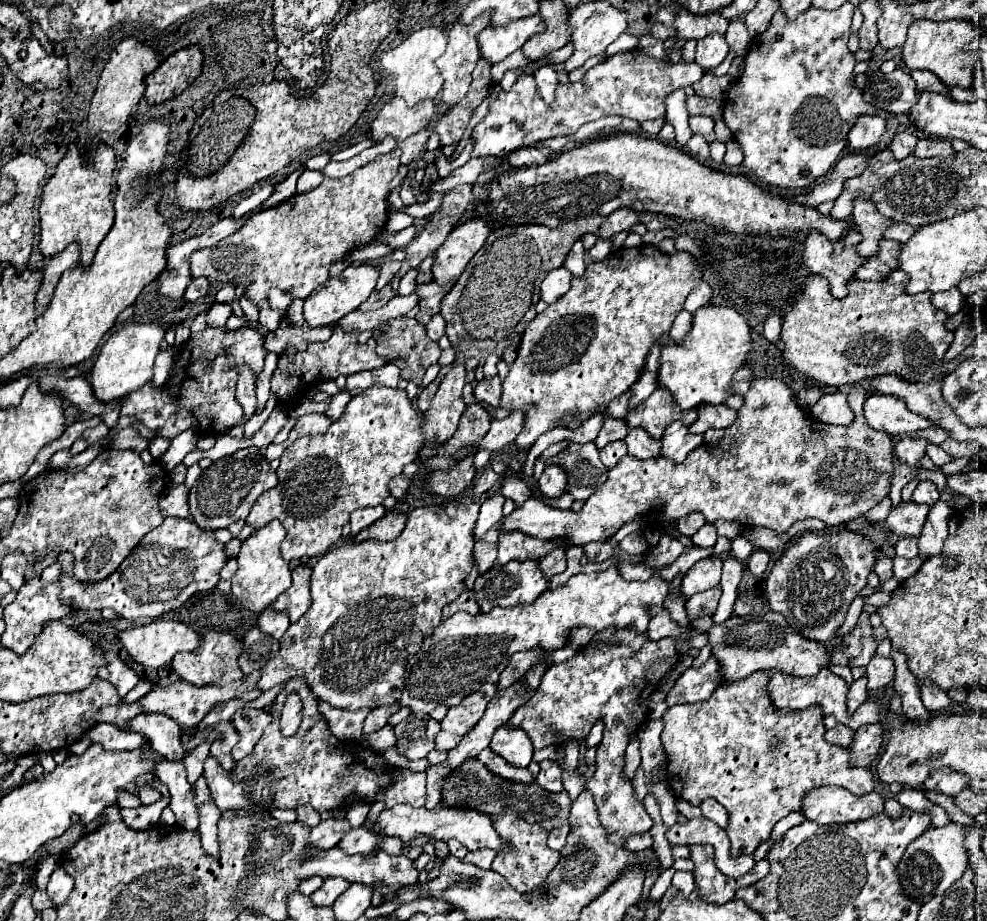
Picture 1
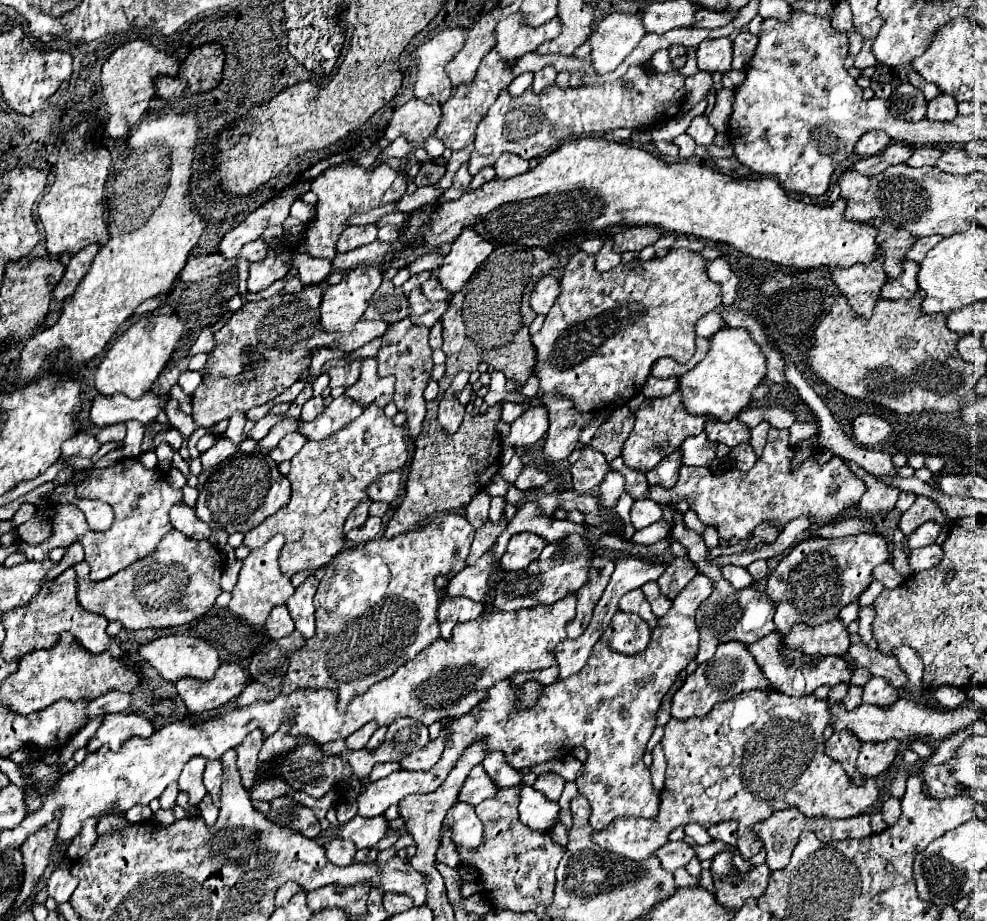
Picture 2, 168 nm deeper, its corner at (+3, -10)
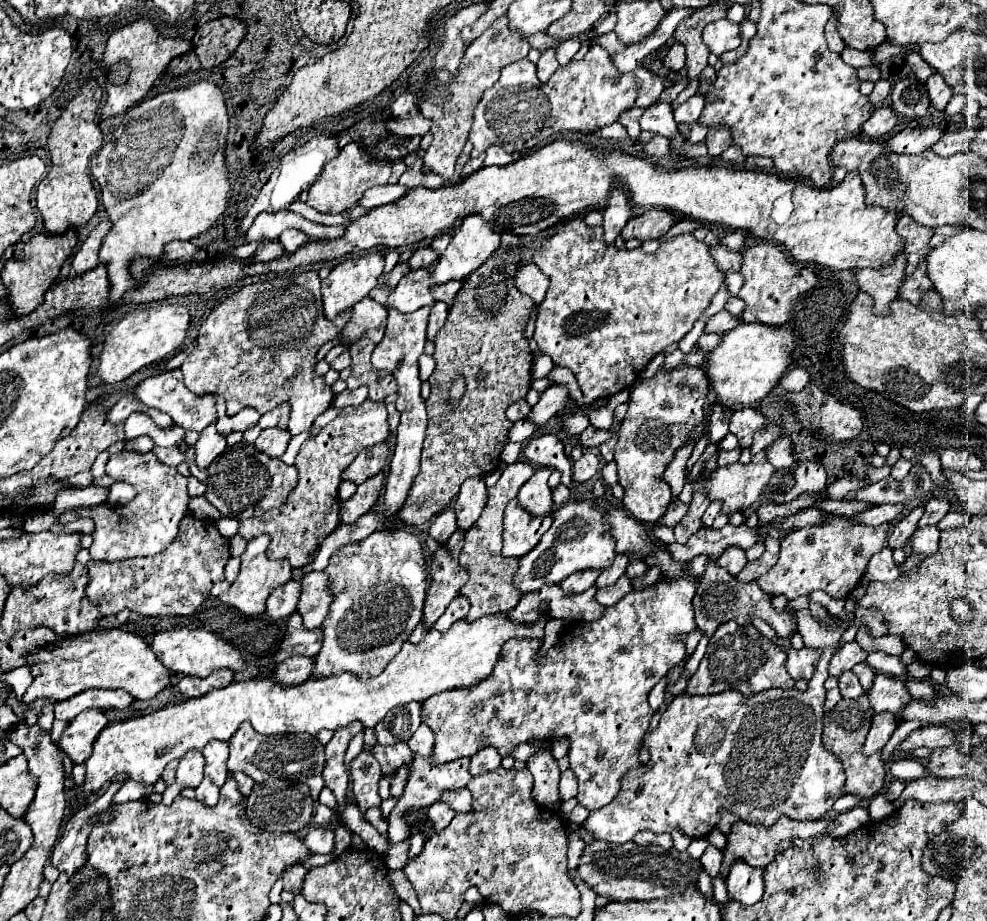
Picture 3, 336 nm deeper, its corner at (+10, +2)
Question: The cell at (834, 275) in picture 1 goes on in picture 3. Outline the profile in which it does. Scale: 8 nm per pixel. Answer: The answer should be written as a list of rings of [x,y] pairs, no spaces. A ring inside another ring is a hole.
[[[901,253],[895,257],[893,265],[887,265],[883,269],[855,269],[859,289],[875,299],[875,313],[889,315],[889,303],[899,299],[899,287],[901,279],[905,279],[905,267],[907,259]]]

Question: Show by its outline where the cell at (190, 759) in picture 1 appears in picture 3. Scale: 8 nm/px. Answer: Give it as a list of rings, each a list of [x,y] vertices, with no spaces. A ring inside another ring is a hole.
[[[187,751],[187,755],[181,759],[181,763],[177,767],[175,783],[169,785],[163,793],[163,803],[171,805],[183,789],[187,789],[187,787],[195,789],[203,781],[203,765],[205,765],[205,759],[203,759],[201,751]]]

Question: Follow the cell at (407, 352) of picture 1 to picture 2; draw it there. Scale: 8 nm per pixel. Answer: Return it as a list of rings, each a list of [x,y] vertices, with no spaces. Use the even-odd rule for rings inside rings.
[[[410,319],[396,321],[388,327],[388,331],[382,335],[382,345],[378,351],[378,375],[394,375],[396,377],[396,395],[394,401],[400,411],[408,413],[408,431],[410,437],[416,439],[420,433],[420,425],[426,415],[426,401],[424,401],[424,389],[430,379],[430,371],[434,367],[432,363],[432,349],[428,345],[428,333],[426,327],[416,327],[410,323]]]

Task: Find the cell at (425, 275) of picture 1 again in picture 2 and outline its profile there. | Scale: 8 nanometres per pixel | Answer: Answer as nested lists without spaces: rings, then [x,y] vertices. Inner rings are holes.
[[[432,273],[428,281],[422,283],[422,293],[430,299],[430,301],[448,301],[452,295],[446,293],[442,287],[440,287],[440,281],[438,277]]]

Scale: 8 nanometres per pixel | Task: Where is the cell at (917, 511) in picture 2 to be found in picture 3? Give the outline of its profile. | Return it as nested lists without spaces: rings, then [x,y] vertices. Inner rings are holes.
[[[915,507],[903,521],[899,521],[899,523],[893,527],[893,531],[891,531],[891,535],[889,535],[889,547],[891,547],[891,549],[903,549],[903,547],[907,547],[907,541],[909,541],[911,535],[915,533],[921,515],[923,515],[923,507]]]

